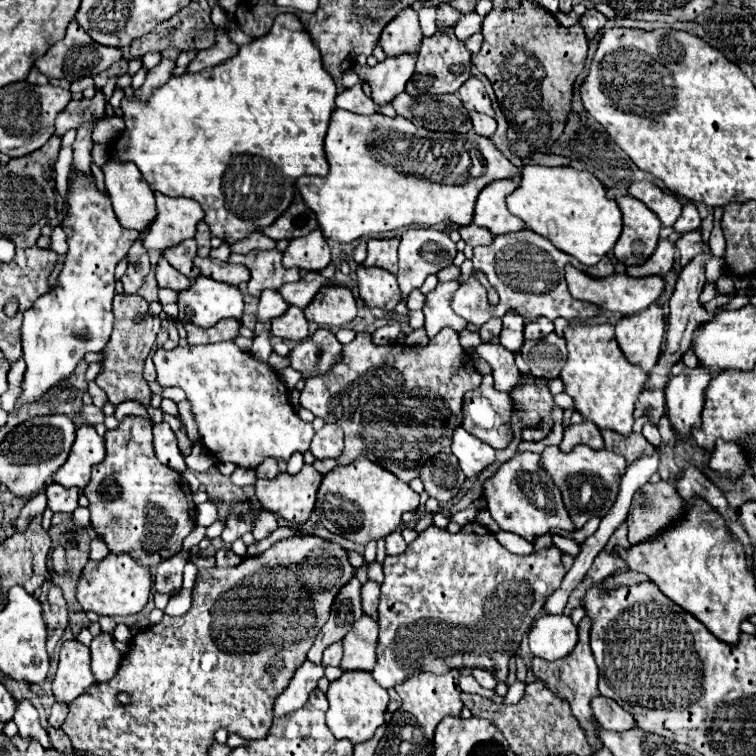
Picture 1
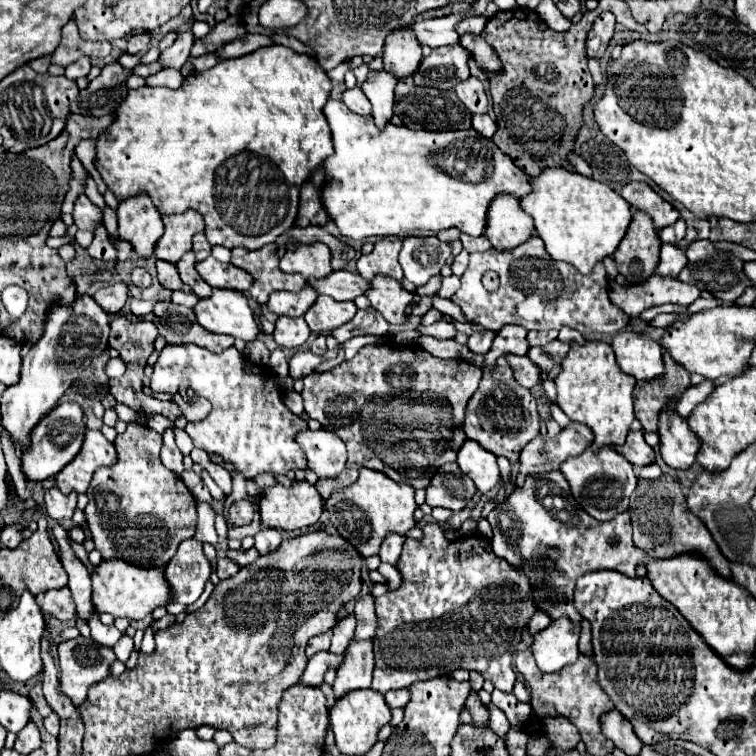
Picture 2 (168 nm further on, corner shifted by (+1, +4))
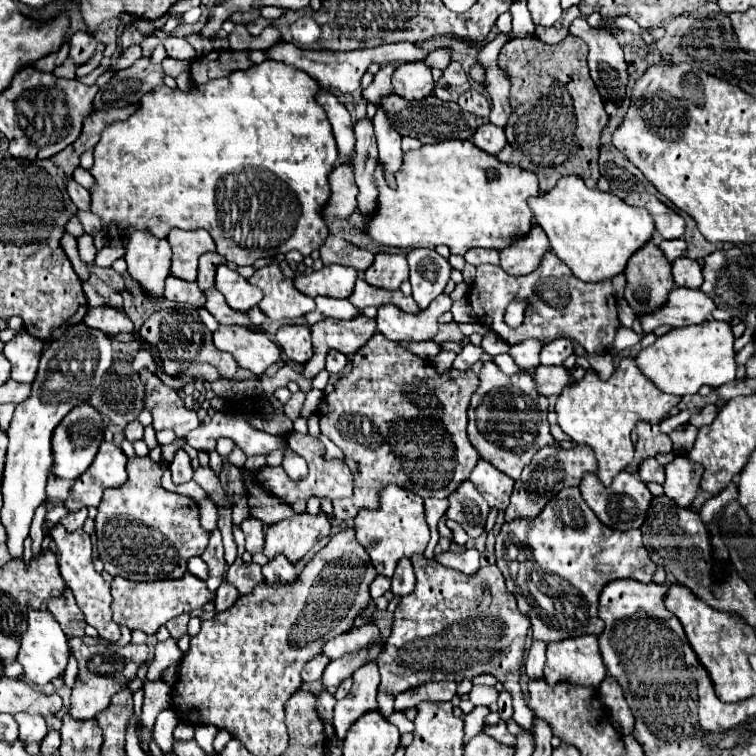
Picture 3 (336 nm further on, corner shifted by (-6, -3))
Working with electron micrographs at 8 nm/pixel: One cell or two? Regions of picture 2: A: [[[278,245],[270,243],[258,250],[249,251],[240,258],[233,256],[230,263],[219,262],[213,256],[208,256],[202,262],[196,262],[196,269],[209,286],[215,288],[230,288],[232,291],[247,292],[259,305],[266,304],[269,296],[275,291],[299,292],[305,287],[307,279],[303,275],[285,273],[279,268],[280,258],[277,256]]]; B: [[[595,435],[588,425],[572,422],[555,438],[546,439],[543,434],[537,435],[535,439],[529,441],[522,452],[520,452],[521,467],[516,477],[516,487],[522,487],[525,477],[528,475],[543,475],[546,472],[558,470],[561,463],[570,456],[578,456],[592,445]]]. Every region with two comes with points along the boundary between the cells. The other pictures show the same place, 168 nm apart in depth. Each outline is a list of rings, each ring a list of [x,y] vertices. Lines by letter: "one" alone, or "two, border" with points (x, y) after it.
A: two, border (230, 263), (243, 269), (250, 275), (252, 284), (248, 290)
B: one

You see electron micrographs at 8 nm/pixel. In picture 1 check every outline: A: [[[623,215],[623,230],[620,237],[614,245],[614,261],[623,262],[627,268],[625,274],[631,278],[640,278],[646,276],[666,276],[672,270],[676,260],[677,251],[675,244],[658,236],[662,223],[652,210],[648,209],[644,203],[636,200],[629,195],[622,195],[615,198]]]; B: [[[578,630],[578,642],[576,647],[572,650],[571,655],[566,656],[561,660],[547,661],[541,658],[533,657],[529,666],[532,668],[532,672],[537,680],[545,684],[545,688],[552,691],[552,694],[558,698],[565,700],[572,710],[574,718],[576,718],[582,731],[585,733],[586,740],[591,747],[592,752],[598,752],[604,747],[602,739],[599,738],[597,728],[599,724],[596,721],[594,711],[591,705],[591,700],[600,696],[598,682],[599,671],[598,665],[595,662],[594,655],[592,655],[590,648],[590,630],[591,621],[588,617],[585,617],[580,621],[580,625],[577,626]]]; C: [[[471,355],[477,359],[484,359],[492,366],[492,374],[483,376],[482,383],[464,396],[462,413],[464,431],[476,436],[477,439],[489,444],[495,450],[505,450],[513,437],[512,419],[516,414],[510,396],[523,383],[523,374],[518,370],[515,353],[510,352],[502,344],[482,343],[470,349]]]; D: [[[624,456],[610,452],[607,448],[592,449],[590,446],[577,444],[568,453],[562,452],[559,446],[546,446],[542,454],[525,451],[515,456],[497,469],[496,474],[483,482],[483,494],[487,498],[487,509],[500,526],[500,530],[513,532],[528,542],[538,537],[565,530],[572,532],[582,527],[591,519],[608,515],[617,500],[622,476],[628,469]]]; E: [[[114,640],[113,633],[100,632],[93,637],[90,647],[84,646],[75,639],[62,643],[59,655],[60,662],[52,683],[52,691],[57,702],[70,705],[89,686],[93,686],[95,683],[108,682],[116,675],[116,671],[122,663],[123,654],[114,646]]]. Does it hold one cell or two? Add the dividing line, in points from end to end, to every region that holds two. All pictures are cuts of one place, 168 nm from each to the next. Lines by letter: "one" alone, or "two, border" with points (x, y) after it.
A: two, border (661, 239), (646, 261), (642, 264), (628, 267)
B: one
C: two, border (492, 374), (493, 384), (500, 391), (509, 393)
D: two, border (541, 454), (540, 464), (560, 490), (567, 513), (577, 528)
E: two, border (89, 647), (90, 667), (97, 682)

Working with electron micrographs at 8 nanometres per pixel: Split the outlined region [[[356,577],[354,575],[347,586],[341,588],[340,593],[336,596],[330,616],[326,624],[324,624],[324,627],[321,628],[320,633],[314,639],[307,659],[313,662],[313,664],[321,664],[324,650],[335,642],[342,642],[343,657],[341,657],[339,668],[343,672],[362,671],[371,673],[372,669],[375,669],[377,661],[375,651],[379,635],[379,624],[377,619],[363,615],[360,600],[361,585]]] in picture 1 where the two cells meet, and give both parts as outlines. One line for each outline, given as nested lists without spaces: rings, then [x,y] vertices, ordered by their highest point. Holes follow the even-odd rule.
[[[354,575],[347,586],[341,588],[326,624],[310,647],[307,659],[313,664],[321,664],[324,650],[335,642],[341,642],[352,628],[352,624],[363,616],[360,600],[361,585],[356,577]]]
[[[361,616],[344,639],[343,657],[339,668],[343,672],[372,672],[377,661],[376,647],[379,635],[379,624],[377,619]]]

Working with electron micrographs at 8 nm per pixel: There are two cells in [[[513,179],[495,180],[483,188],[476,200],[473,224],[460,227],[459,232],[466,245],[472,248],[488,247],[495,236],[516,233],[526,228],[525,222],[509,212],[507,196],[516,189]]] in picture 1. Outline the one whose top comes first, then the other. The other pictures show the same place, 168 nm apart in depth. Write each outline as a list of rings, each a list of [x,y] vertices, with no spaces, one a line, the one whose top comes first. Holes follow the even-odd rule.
[[[513,179],[495,180],[483,188],[476,200],[473,224],[488,229],[492,236],[516,233],[526,228],[525,222],[509,212],[507,196],[516,189]]]
[[[476,224],[468,227],[460,227],[459,229],[460,236],[462,236],[461,239],[466,242],[466,245],[474,249],[477,247],[488,247],[495,238],[488,229],[476,226]]]

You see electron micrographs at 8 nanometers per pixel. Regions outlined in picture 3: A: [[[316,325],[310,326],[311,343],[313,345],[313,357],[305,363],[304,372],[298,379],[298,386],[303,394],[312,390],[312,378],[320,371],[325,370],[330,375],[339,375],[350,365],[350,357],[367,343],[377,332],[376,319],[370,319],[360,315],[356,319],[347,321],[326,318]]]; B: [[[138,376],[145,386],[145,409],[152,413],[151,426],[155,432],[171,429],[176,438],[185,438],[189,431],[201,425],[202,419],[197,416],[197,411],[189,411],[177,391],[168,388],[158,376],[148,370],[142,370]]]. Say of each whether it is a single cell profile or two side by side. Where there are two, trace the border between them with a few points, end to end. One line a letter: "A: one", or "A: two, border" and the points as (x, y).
A: two, border (349, 357), (339, 349), (332, 349), (324, 359), (325, 369)
B: one

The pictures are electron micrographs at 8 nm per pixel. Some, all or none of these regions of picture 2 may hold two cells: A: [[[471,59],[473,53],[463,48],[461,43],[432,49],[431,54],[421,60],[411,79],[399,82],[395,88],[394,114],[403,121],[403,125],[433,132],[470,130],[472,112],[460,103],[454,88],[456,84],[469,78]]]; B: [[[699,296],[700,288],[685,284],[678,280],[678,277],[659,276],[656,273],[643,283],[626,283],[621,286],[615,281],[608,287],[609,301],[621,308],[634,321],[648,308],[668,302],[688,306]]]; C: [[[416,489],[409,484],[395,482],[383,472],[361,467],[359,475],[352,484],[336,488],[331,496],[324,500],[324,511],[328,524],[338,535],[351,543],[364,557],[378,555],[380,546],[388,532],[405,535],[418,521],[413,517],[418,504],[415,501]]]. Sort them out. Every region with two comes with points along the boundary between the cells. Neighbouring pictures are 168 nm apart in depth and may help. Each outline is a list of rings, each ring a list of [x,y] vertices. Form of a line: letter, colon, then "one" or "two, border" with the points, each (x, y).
A: two, border (410, 79), (417, 85), (432, 86), (442, 90), (453, 90)
B: one
C: one

